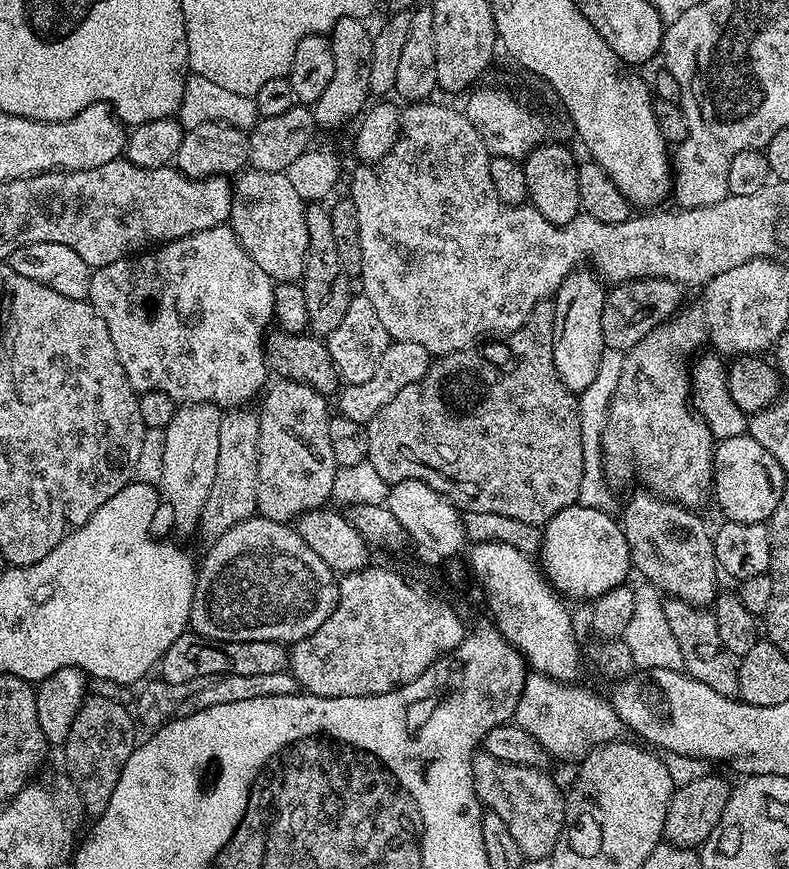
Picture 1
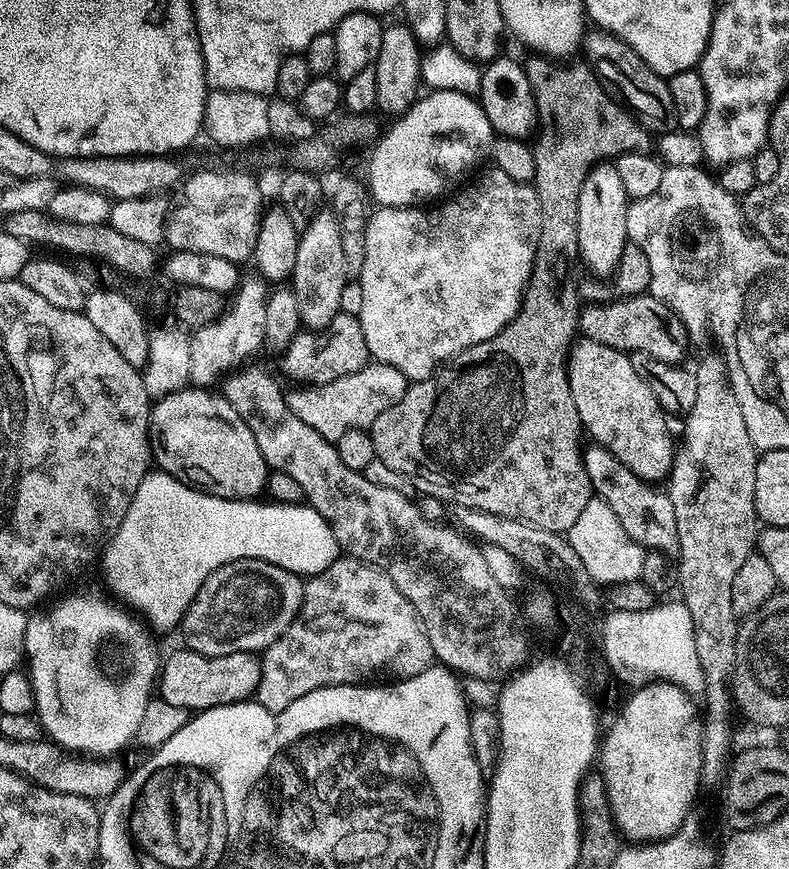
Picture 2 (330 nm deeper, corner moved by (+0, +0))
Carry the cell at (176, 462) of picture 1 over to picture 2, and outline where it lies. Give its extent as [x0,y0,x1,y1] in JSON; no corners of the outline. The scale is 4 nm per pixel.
[190,275,269,386]

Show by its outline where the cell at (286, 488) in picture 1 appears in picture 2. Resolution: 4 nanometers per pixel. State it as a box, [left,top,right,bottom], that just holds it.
[290,210,349,330]

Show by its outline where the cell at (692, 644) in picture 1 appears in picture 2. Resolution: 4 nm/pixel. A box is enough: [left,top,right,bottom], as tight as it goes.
[582,443,680,554]

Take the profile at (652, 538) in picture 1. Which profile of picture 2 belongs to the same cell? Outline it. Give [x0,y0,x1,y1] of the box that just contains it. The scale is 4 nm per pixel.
[566,338,674,482]

